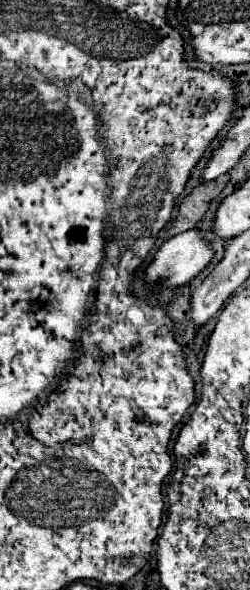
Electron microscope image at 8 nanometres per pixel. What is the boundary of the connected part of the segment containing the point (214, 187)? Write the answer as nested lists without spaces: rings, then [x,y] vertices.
[[[229,174],[219,176],[213,182],[203,182],[189,196],[185,196],[179,204],[179,214],[169,230],[169,236],[175,236],[179,232],[185,232],[191,226],[195,226],[209,210],[211,200],[215,200],[227,184],[229,184]]]

